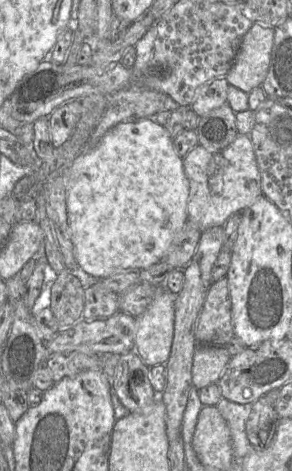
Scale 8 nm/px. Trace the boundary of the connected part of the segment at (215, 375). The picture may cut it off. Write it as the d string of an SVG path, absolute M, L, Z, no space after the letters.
M197 345L192 363L192 382L200 390L218 383L231 355L225 346Z

